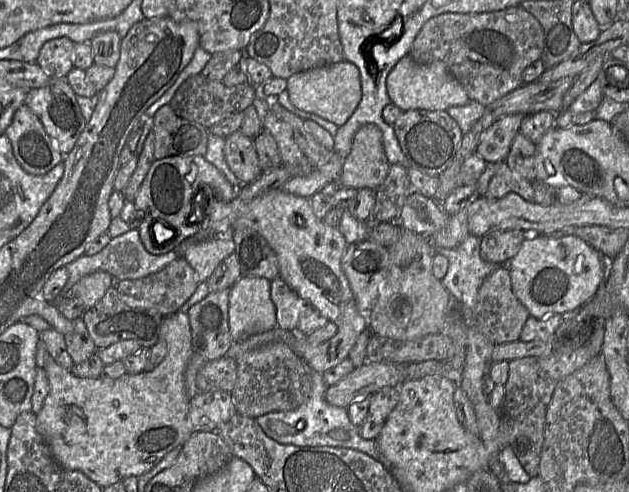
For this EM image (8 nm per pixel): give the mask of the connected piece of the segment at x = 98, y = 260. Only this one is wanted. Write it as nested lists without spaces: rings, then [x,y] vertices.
[[[131,228],[126,233],[111,238],[108,244],[98,253],[90,256],[82,254],[74,261],[65,265],[69,278],[62,292],[64,291],[64,293],[71,294],[71,288],[75,283],[77,283],[82,277],[96,271],[108,272],[115,280],[142,278],[158,272],[179,256],[180,255],[177,251],[174,250],[161,255],[149,253],[140,239],[137,228]]]

